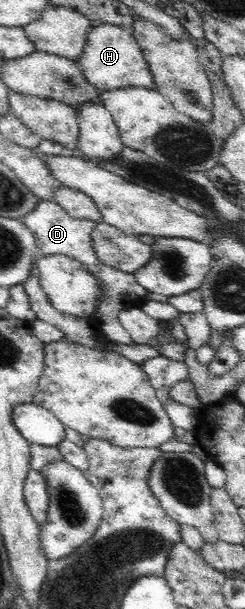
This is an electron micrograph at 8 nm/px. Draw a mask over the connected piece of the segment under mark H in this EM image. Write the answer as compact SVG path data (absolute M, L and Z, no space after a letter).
M93 24L88 39L76 63L85 74L85 79L101 92L121 88L145 88L156 90L153 74L149 71L144 52L132 35L132 31L113 24Z

